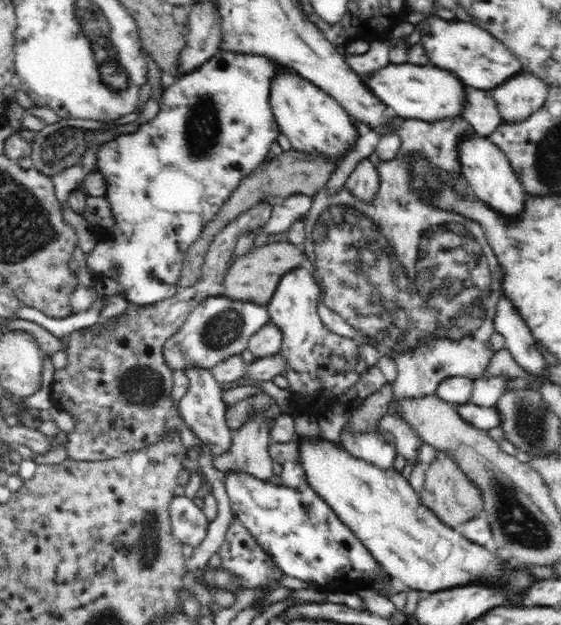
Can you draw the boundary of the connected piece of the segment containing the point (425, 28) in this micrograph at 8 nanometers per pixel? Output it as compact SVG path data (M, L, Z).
M429 16L414 27L422 31L421 45L425 48L431 65L453 72L467 88L490 90L507 81L509 77L524 71L524 65L503 42L495 39L473 21L446 20L439 16Z

